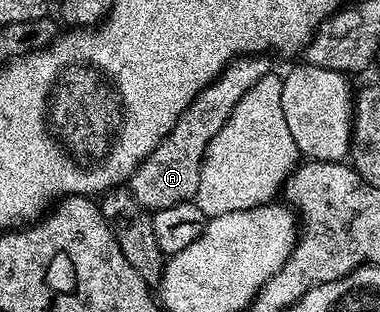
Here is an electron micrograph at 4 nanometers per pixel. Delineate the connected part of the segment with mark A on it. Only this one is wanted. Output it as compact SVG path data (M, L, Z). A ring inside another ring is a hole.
M239 55L214 79L190 104L188 109L176 121L176 125L160 145L141 165L134 170L128 180L128 190L134 194L136 201L147 212L168 209L168 205L191 202L200 185L200 169L202 158L206 155L206 147L216 137L222 126L228 121L236 101L260 81L260 77L271 74L269 58L262 55Z

